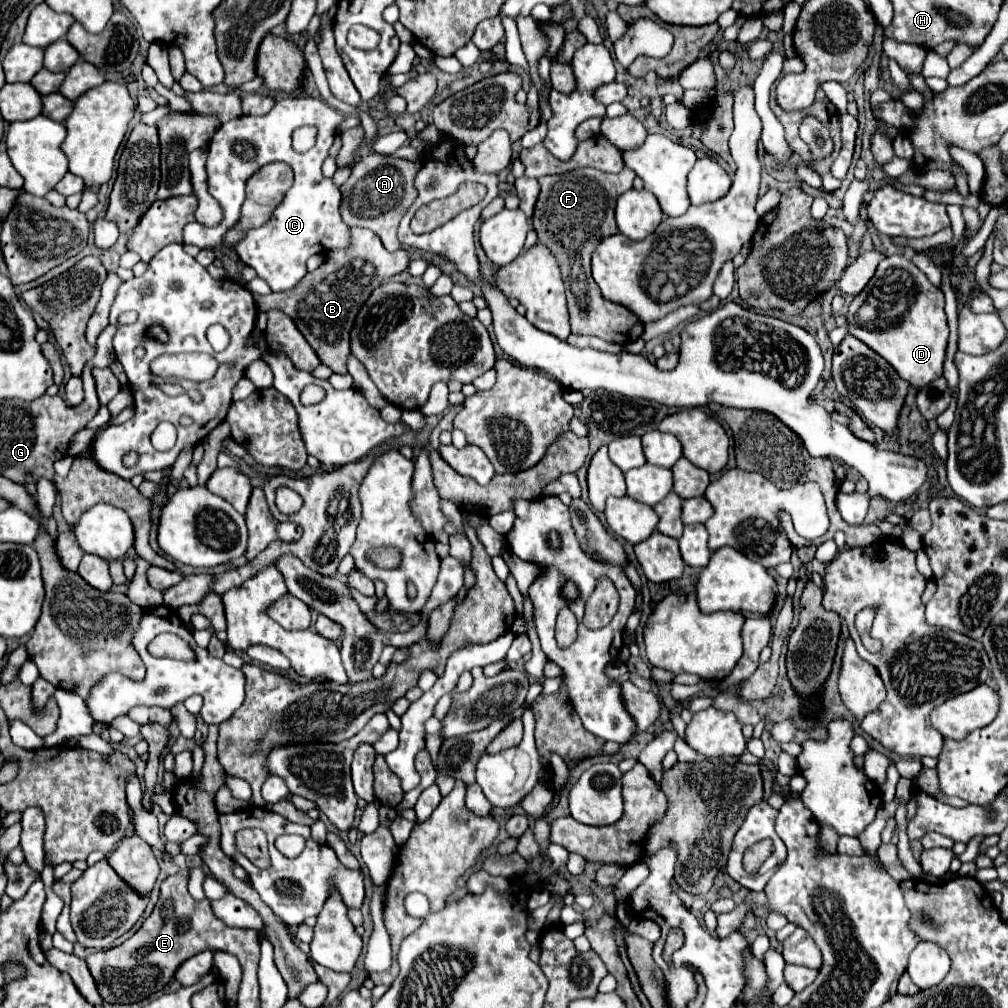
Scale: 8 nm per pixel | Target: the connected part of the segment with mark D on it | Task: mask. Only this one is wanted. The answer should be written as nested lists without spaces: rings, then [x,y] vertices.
[[[902,255],[886,257],[870,283],[854,297],[848,307],[848,331],[882,355],[898,375],[914,387],[924,387],[942,375],[950,333],[944,313],[944,295]]]

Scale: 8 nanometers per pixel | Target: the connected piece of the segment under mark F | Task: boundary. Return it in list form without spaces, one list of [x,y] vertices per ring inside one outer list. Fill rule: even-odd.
[[[624,167],[620,173],[574,169],[562,175],[548,175],[538,179],[540,195],[530,223],[538,235],[538,243],[546,245],[550,253],[554,253],[554,259],[562,271],[570,309],[570,327],[574,335],[594,335],[604,341],[624,345],[636,341],[644,331],[642,321],[634,313],[630,313],[624,305],[610,303],[602,297],[590,273],[590,257],[596,245],[604,237],[618,233],[614,221],[616,199],[632,187],[634,177],[636,173]]]

